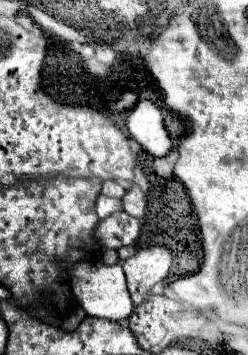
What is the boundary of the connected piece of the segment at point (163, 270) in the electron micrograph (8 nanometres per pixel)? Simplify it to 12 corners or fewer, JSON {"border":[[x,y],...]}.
{"border":[[138,249],[122,263],[134,305],[164,281],[172,251]]}

